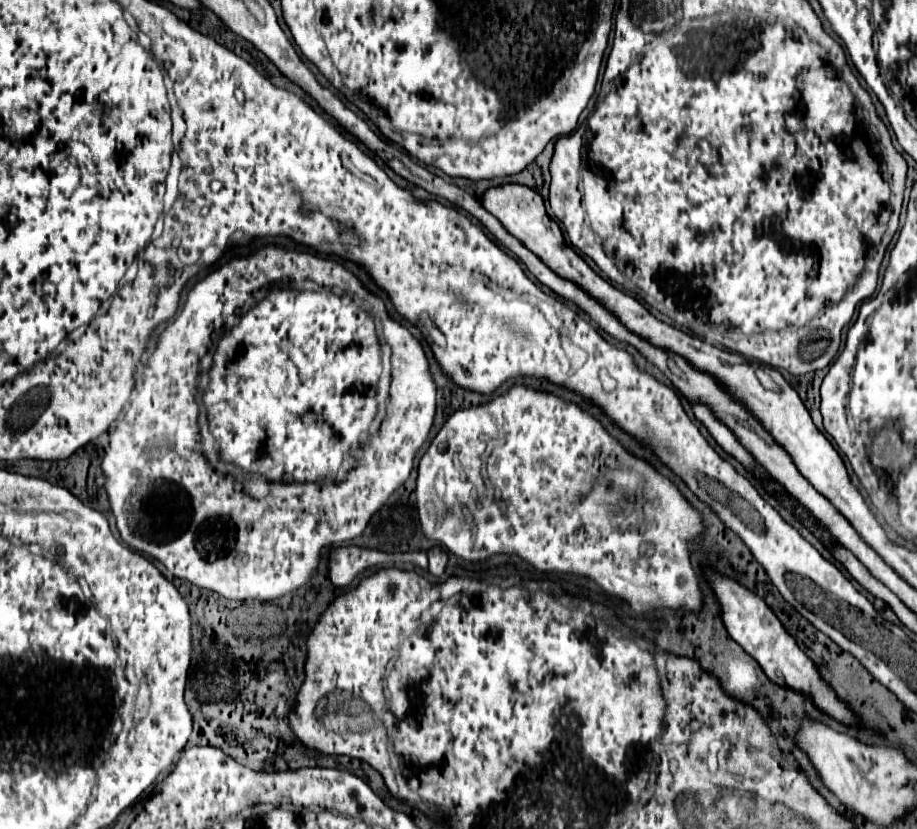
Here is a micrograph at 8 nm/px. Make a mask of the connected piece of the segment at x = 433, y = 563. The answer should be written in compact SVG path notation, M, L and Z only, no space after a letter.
M433 547L429 551L429 573L433 577L441 577L447 567L447 553L441 547Z

